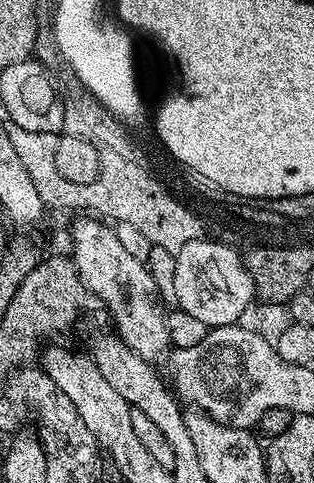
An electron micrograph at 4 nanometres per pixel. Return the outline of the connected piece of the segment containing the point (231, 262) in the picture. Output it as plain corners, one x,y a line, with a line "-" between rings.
194,243
176,254
176,280
174,302
178,310
197,317
208,329
239,323
248,314
256,298
255,288
249,284
247,275
231,251
227,248

